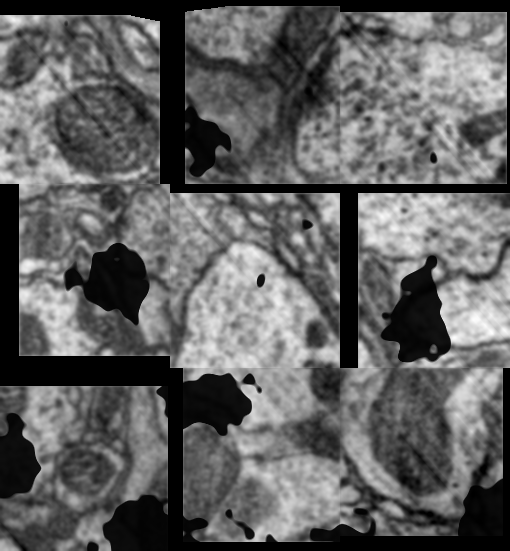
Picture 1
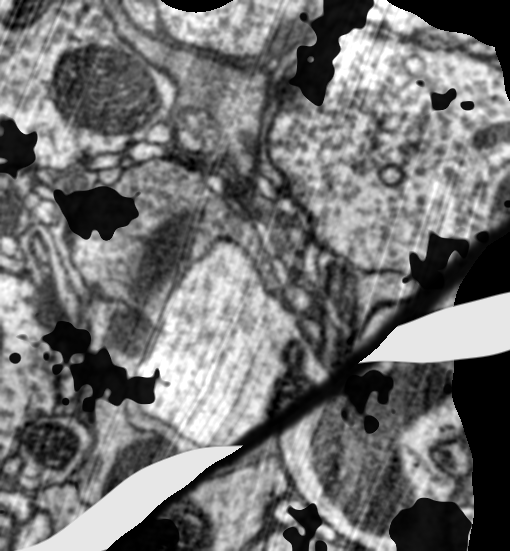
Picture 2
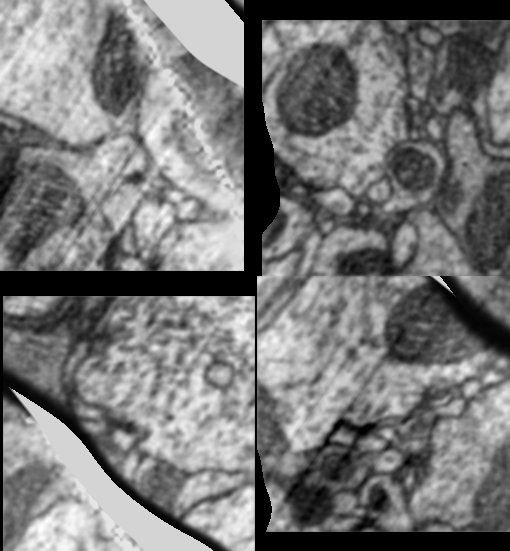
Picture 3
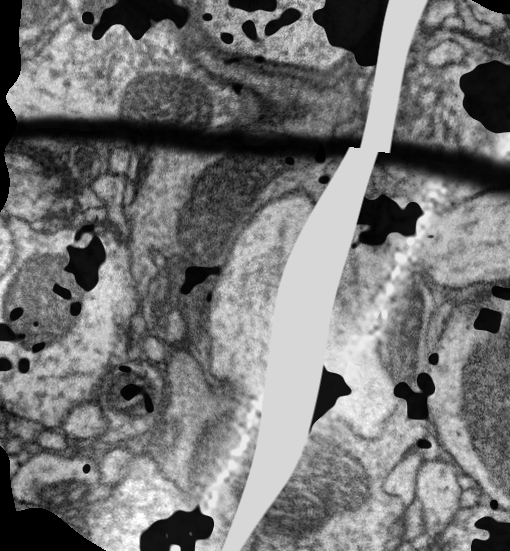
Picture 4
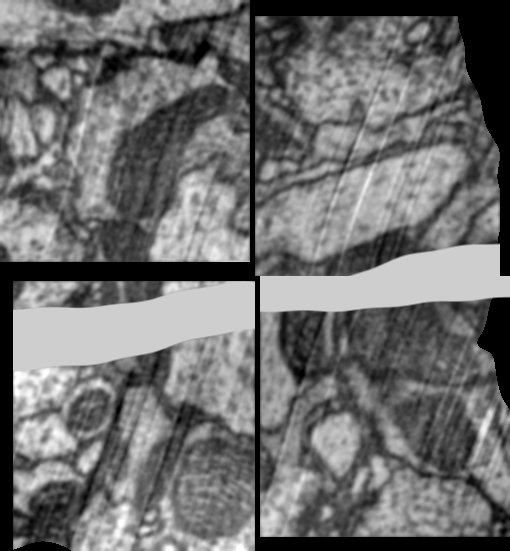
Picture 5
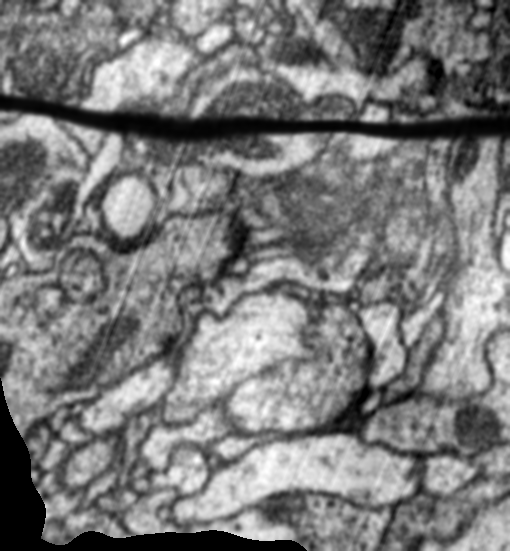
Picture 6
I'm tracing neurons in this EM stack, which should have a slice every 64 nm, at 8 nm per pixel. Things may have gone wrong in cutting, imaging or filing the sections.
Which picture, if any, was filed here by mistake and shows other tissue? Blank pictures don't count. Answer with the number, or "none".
6

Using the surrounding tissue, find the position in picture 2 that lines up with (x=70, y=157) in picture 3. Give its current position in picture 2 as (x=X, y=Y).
(x=209, y=488)

